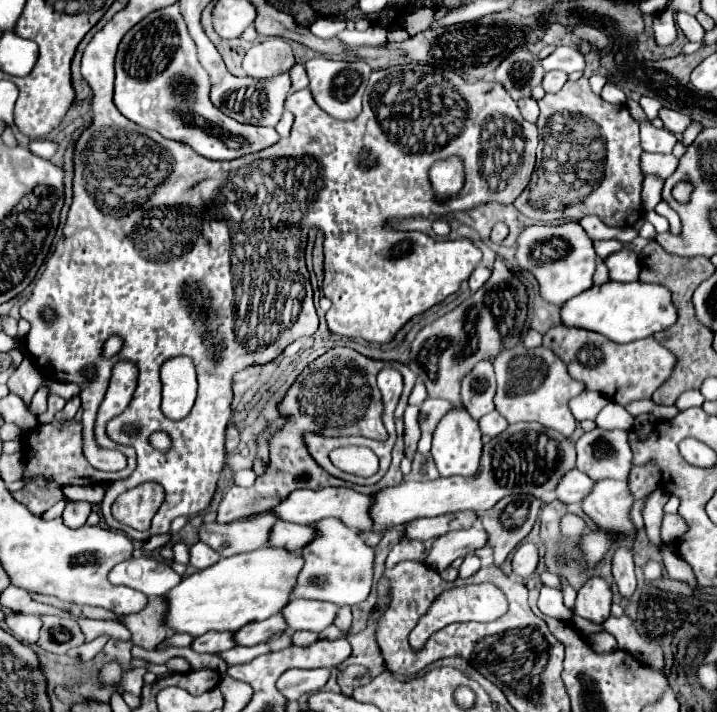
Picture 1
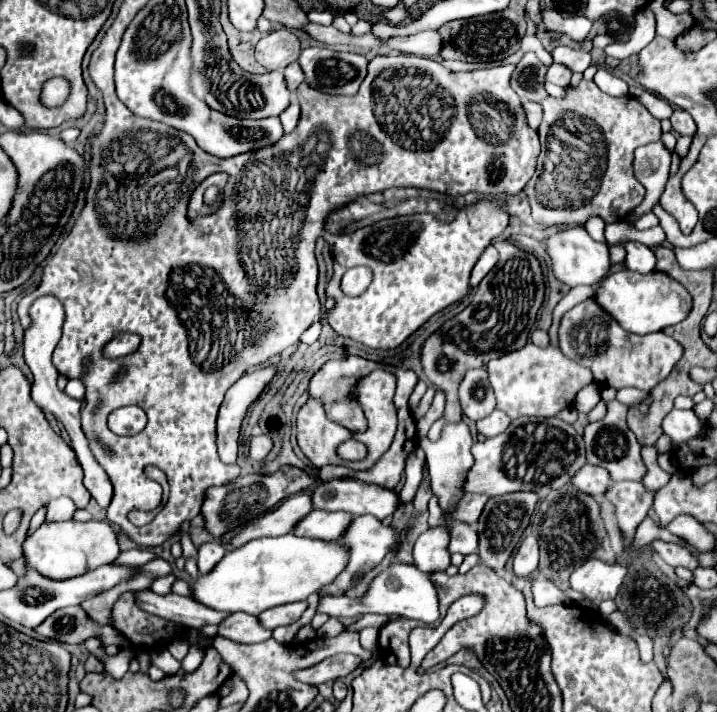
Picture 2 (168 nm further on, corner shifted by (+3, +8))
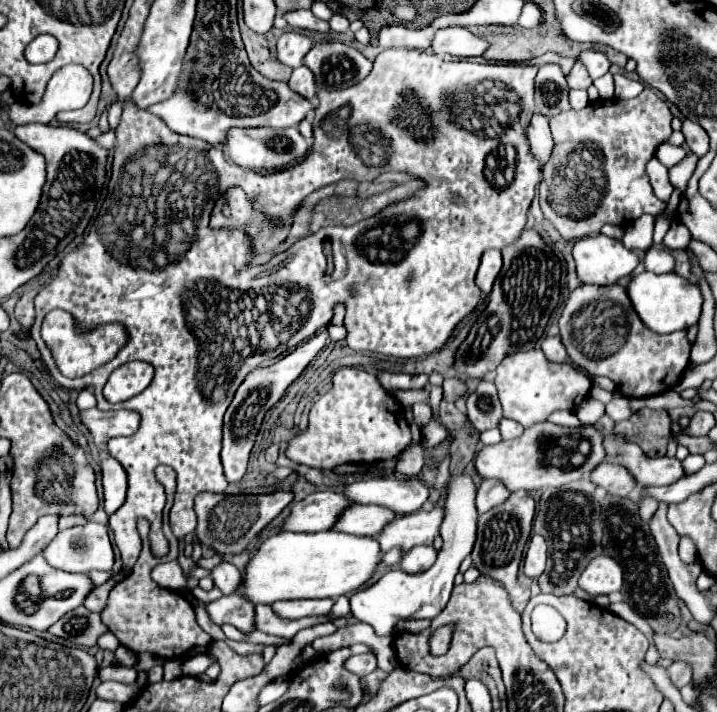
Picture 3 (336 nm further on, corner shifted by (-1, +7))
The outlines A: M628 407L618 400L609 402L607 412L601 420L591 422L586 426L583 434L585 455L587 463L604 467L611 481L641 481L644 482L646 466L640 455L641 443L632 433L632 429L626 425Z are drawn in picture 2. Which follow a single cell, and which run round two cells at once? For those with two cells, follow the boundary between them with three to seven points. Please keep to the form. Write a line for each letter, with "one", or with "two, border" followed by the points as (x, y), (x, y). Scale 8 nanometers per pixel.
A: one

